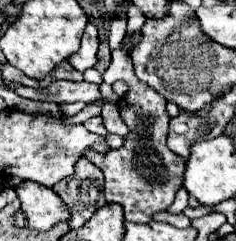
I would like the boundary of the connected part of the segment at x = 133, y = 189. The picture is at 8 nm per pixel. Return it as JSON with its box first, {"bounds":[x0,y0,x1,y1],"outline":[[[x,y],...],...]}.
{"bounds":[84,48,186,224],"outline":[[[122,48],[112,52],[112,62],[108,70],[104,72],[104,82],[114,84],[116,80],[124,80],[128,84],[126,96],[118,102],[120,118],[128,126],[128,136],[124,138],[122,148],[108,150],[104,154],[86,150],[84,156],[94,162],[102,174],[104,174],[104,196],[106,202],[120,204],[124,208],[124,218],[130,222],[146,224],[152,220],[152,214],[166,210],[176,196],[176,190],[184,182],[184,170],[186,162],[166,146],[168,136],[168,112],[166,112],[166,100],[156,94],[150,86],[144,86],[134,74],[130,54]]]}

